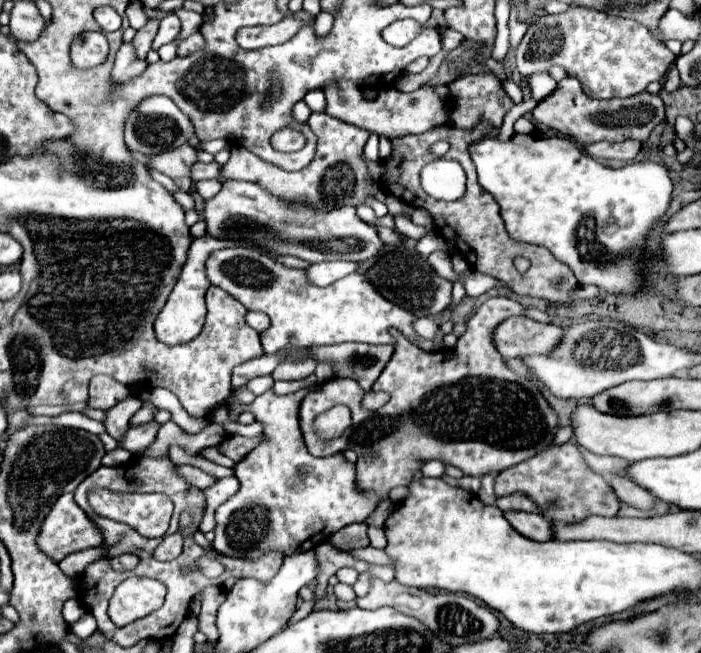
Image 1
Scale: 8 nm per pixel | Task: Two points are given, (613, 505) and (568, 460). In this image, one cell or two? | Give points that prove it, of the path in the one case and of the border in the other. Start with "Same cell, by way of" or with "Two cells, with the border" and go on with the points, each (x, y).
Same cell, by way of (601, 488)

